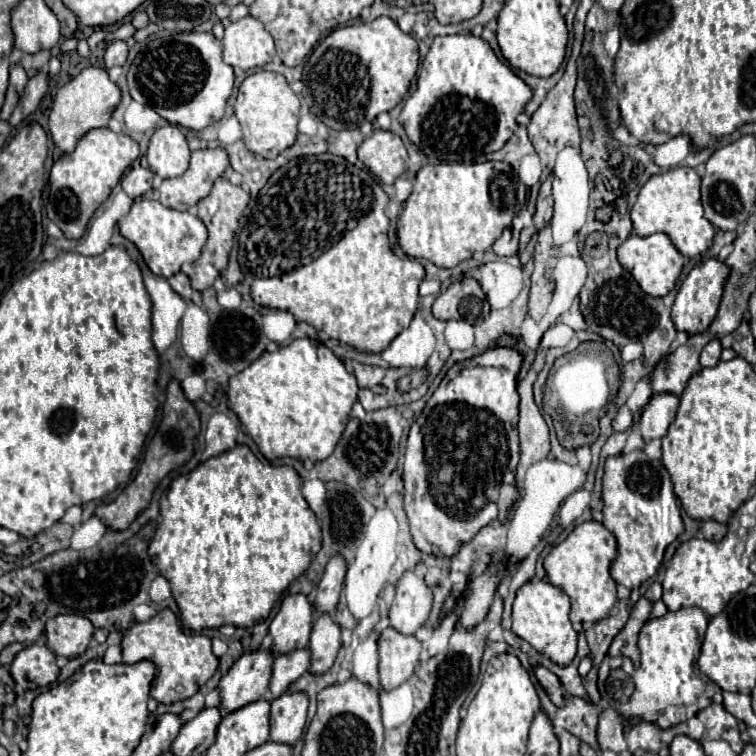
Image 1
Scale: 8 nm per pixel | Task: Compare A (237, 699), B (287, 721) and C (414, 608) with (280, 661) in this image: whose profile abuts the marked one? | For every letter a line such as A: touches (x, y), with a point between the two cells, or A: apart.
A: touches (271, 675)
B: touches (280, 696)
C: apart

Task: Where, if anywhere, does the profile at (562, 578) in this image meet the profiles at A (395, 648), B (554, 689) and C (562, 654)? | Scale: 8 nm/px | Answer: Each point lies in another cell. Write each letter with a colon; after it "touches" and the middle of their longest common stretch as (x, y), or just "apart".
A: apart
B: apart
C: touches (565, 594)

